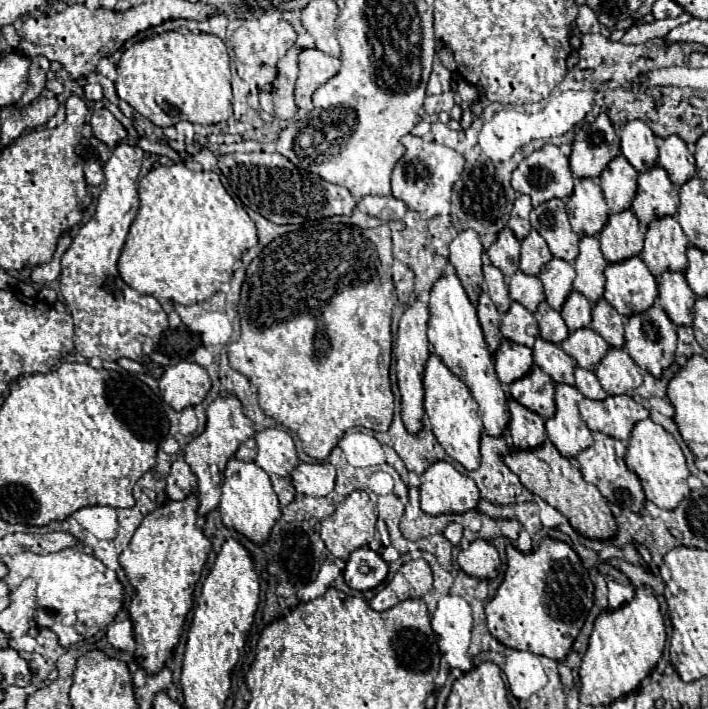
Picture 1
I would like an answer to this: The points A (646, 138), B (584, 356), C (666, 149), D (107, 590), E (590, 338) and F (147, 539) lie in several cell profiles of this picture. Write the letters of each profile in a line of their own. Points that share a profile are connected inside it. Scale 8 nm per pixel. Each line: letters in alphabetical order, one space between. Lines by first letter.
A
B E
C
D
F

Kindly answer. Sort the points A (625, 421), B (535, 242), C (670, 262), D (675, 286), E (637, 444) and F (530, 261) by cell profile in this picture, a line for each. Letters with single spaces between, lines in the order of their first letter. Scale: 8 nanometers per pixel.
A
B F
C
D
E

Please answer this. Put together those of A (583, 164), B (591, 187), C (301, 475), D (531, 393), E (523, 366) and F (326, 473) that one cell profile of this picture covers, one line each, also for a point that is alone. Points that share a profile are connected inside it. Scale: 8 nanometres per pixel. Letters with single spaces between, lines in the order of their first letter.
A
B
C F
D
E

